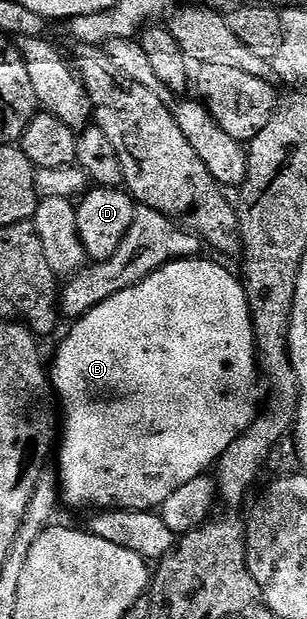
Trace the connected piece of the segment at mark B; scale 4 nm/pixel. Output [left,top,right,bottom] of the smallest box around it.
[49,259,260,511]

